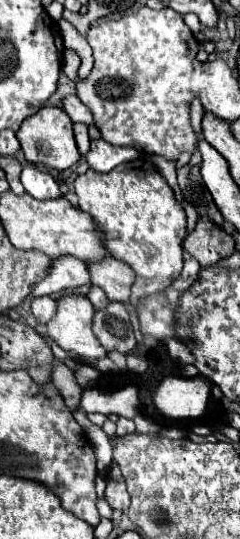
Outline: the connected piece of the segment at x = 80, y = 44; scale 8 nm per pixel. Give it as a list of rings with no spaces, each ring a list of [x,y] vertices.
[[[60,19],[58,27],[62,31],[64,45],[74,49],[80,55],[80,59],[82,59],[82,65],[80,65],[80,71],[78,71],[78,81],[84,81],[90,75],[90,71],[92,71],[92,49],[88,45],[88,41],[68,21]]]

